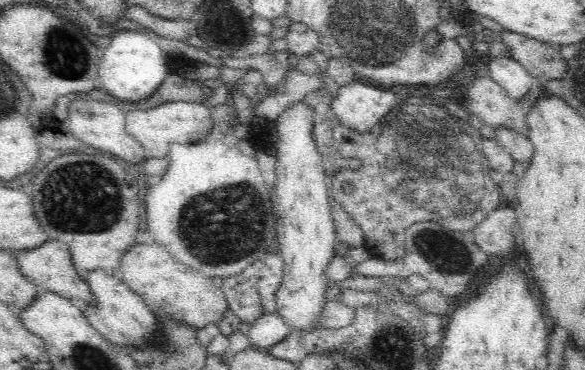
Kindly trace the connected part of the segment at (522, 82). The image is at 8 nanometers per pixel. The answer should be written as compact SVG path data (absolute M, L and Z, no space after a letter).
M489 56L488 59L489 76L501 88L504 88L511 98L519 100L529 92L535 78L521 66L521 63L513 60L511 57L498 58Z

